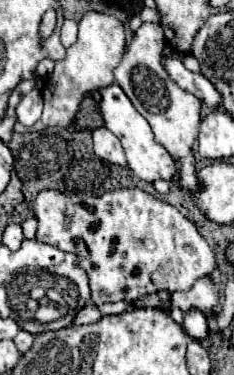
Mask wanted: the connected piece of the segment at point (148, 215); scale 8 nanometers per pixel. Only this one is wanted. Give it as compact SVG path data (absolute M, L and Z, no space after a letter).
M121 187L103 195L39 191L33 201L37 241L75 253L89 277L91 301L133 301L157 291L187 291L193 281L209 275L215 255L195 225L177 207L139 189Z

